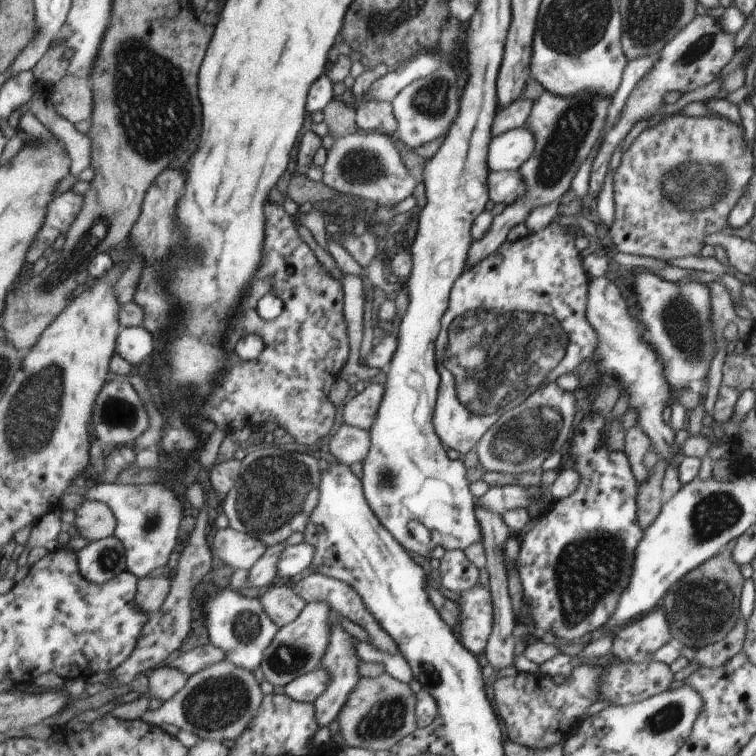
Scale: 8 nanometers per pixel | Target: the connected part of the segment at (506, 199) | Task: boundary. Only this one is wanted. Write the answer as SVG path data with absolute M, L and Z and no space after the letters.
M519 170L490 173L489 187L490 200L496 205L513 205L525 193L525 182Z

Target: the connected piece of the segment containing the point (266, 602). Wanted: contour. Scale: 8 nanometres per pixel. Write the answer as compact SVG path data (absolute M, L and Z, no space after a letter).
M287 585L270 586L260 600L269 617L279 628L294 622L308 603Z

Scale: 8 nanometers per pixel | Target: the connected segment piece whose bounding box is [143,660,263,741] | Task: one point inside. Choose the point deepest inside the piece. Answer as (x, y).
(218, 702)

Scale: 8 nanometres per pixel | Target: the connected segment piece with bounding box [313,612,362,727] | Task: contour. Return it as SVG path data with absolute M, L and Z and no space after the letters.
M331 612L331 637L326 654L323 656L321 666L331 674L331 681L328 688L313 702L316 707L316 719L319 727L330 726L337 719L338 713L341 712L352 694L357 682L362 680L362 677L357 672L357 664L362 661L355 650L355 642L358 641L351 637L350 634L338 624L336 617L340 615L336 612Z

